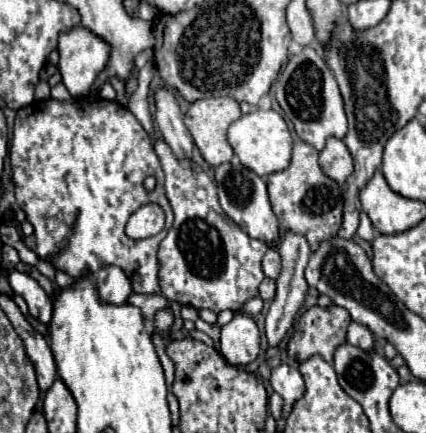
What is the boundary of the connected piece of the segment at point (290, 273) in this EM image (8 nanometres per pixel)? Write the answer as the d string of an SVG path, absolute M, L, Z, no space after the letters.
M287 231L287 235L281 235L281 241L277 243L277 249L281 253L283 269L281 269L281 275L277 277L275 299L273 299L273 303L269 307L269 313L265 317L265 333L267 333L269 345L279 345L279 341L285 337L285 333L293 327L295 315L301 309L301 305L305 301L305 295L307 295L307 289L309 289L309 285L305 283L305 277L303 277L307 259L311 255L311 247L309 247L307 239L303 239L303 235L291 235L291 231Z

